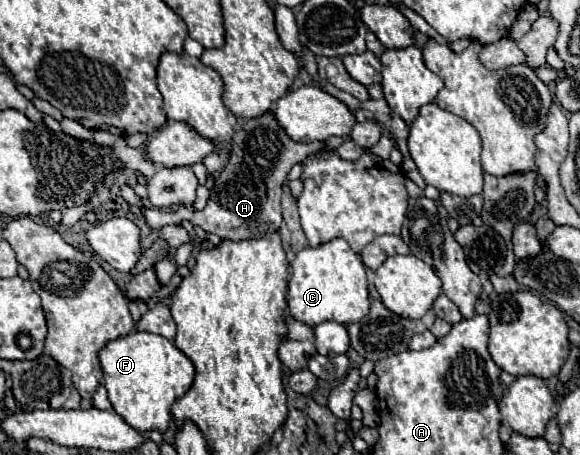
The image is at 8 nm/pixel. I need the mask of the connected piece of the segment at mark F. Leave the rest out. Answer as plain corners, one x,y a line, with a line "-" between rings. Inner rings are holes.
138,330
108,342
104,348
100,348
98,356
104,370
104,386
108,390
108,400
112,402
112,408
122,414
122,418
126,418
130,426
142,432
166,432
172,422
170,406
192,386
196,374
190,358
182,354
170,340

